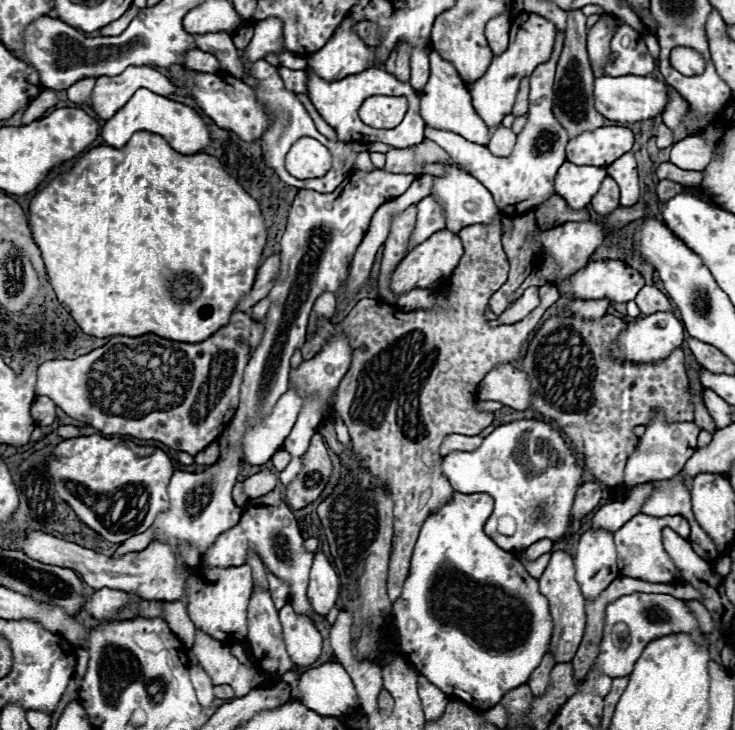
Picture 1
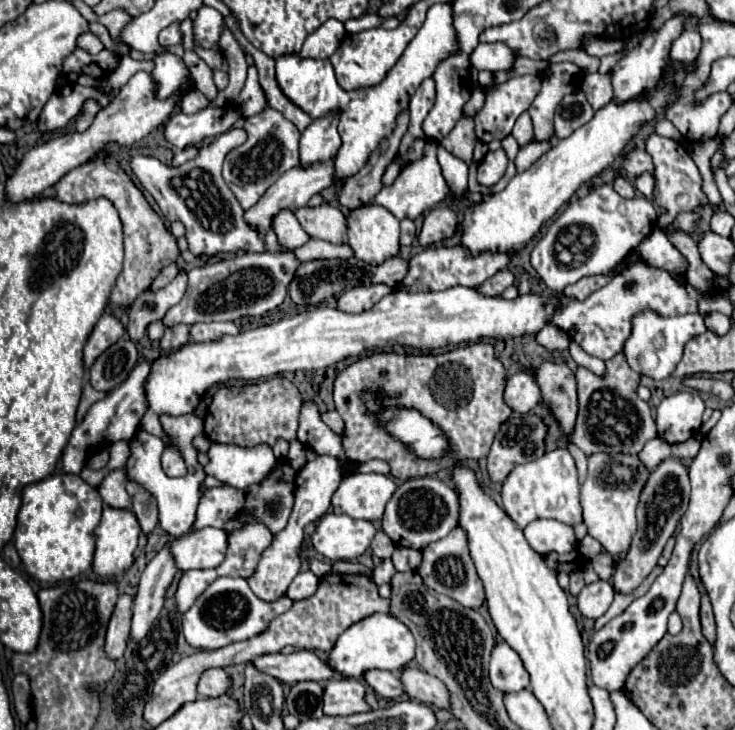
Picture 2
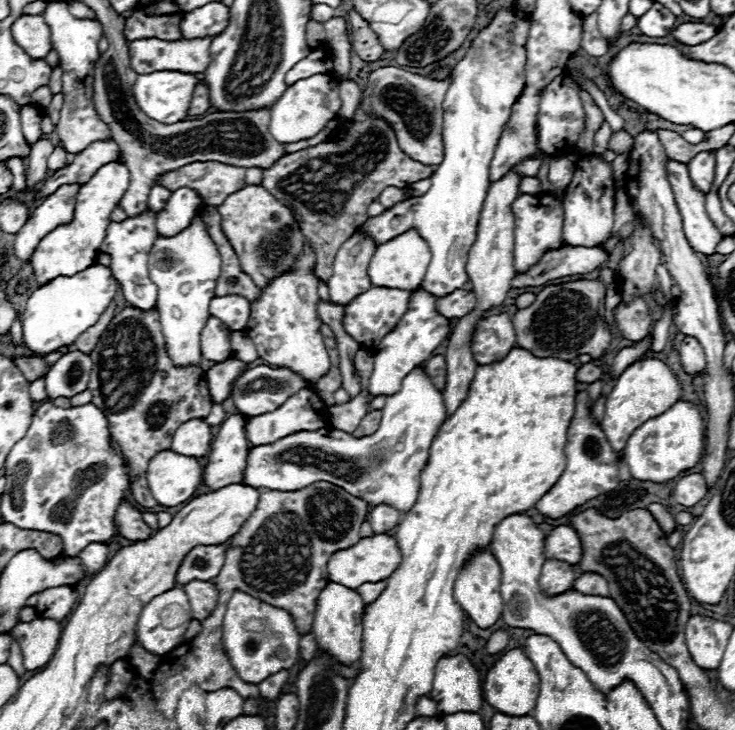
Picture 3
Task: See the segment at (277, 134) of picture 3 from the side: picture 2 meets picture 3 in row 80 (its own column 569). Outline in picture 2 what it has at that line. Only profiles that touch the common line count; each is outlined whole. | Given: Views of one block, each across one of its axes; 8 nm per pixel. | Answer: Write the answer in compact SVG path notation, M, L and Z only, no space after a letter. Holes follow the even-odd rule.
M642 262L628 264L628 268L618 274L610 284L602 286L600 290L592 292L586 300L578 298L566 298L558 294L522 294L514 300L506 300L502 296L484 296L476 292L474 288L466 286L454 286L440 292L406 292L406 290L394 290L392 294L384 296L380 302L372 306L372 310L360 312L360 314L346 314L338 308L314 308L290 318L282 318L274 324L254 328L240 332L238 336L228 336L218 342L188 342L184 348L180 348L176 354L160 356L146 382L146 394L148 394L148 414L142 418L142 426L152 432L154 436L164 440L164 428L160 424L160 416L182 416L194 412L200 398L212 384L222 384L226 380L242 378L242 380L258 380L268 378L278 372L296 372L296 370L318 370L334 366L346 358L356 358L366 352L384 350L386 346L406 346L416 350L436 350L444 348L448 344L464 344L464 342L478 342L482 338L516 338L526 334L540 332L546 324L554 324L556 328L564 330L574 342L578 342L590 356L596 356L600 360L608 360L622 352L624 342L632 334L632 318L652 310L660 316L678 316L678 314L690 314L698 312L698 300L702 294L692 288L686 280L678 282L668 272L650 268Z

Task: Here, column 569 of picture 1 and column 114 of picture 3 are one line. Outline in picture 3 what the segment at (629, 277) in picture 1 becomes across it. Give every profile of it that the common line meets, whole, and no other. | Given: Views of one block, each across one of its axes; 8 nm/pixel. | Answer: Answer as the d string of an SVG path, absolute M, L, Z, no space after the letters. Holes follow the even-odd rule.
M94 264L74 276L56 276L54 280L42 284L28 296L26 308L20 314L26 348L34 354L46 356L62 346L74 344L84 330L96 324L118 288L120 286L112 276L112 270L102 264Z

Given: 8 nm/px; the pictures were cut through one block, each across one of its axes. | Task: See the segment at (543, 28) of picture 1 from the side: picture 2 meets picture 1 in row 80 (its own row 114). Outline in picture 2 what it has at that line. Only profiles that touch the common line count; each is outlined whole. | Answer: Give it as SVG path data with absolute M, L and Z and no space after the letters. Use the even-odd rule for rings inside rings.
M528 74L510 78L502 84L494 84L492 88L484 90L484 106L474 116L474 132L478 140L486 144L490 140L502 140L504 136L508 136L512 132L516 118L530 108L532 98L536 98L538 90L540 90L540 76L528 76Z

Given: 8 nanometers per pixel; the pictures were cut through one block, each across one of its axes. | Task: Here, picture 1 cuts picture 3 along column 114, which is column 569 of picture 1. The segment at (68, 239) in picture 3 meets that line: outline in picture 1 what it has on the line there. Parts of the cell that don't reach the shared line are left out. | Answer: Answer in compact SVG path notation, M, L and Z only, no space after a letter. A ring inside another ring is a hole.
M564 162L556 174L556 194L562 196L572 210L582 210L590 204L590 198L606 178L606 168L600 166L576 166Z

